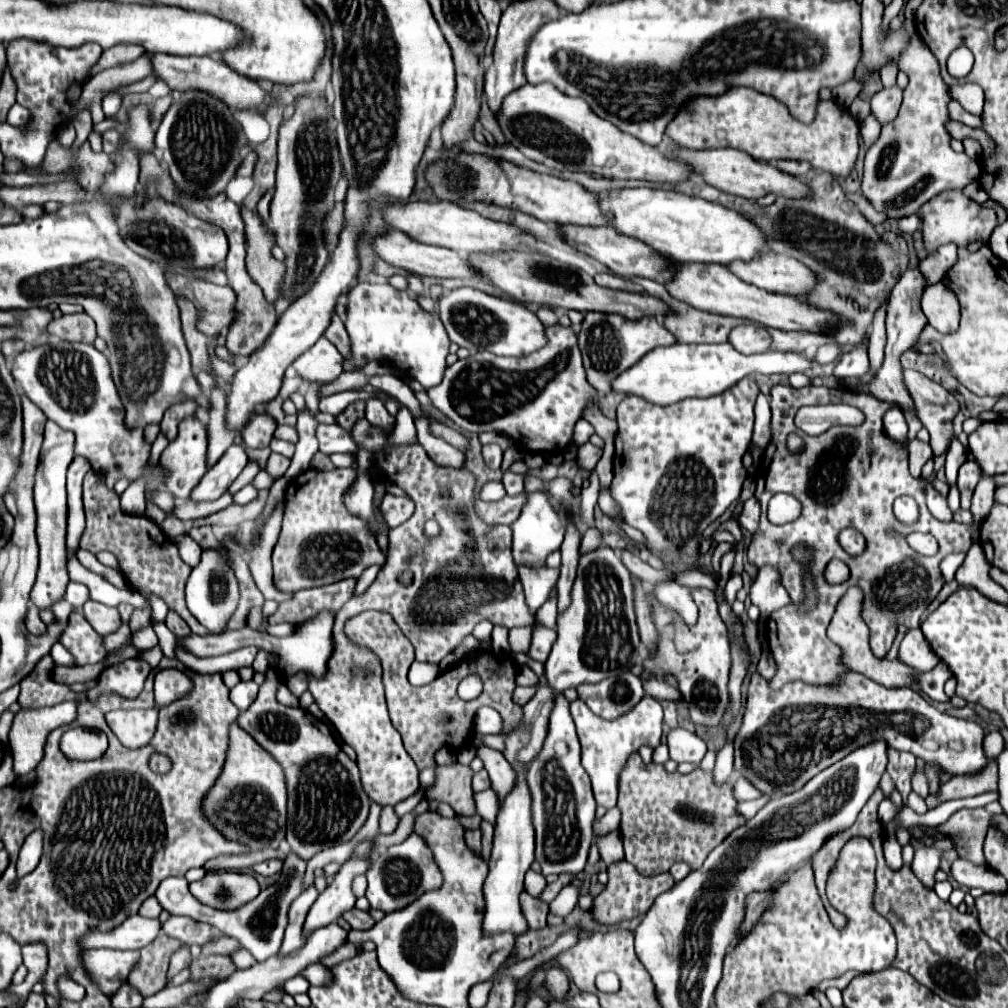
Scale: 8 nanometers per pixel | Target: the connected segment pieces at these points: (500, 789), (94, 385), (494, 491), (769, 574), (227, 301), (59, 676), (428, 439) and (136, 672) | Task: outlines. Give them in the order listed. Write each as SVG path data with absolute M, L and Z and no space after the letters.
M477 746L477 756L483 760L485 770L489 772L489 778L491 778L491 788L495 788L501 802L511 790L511 786L515 784L515 772L511 770L503 754L499 754L497 750L491 750L487 746Z
M47 342L41 346L33 346L29 350L19 352L11 362L11 372L15 372L15 380L23 388L25 396L43 410L43 414L71 430L75 434L75 452L87 458L95 472L101 472L105 480L115 484L119 478L129 478L131 482L137 480L147 462L149 462L149 446L143 440L143 430L127 430L123 424L123 404L119 402L119 394L111 380L111 368L107 358L93 346L85 342Z
M489 482L489 484L483 486L483 490L481 490L479 496L481 496L481 500L485 500L485 502L489 502L489 500L499 500L499 498L505 496L505 488L503 488L501 482Z
M771 564L759 568L751 584L749 596L751 602L761 608L761 622L765 622L773 610L791 602L787 590L781 584L781 572Z
M175 272L167 274L167 282L175 294L185 296L195 304L199 312L197 330L203 334L217 336L221 332L227 332L235 322L237 296L229 286L217 286L207 280L193 280Z
M95 664L95 666L55 666L55 676L51 676L55 682L63 682L63 684L73 684L73 682L87 682L93 676L99 674L99 670L103 670L103 664Z
M423 416L415 418L415 426L417 426L417 440L419 440L419 444L427 450L427 454L431 456L431 460L435 464L439 464L439 466L463 466L465 464L463 452L453 448L445 440L437 438L429 430L429 420L427 418L423 418Z
M143 658L130 659L111 666L105 669L105 676L99 678L99 690L89 690L87 698L91 702L97 702L105 694L117 694L121 698L133 700L143 692L143 684L149 672L151 666Z

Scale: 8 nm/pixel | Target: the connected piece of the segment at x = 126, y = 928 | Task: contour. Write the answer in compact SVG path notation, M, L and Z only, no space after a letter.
M139 914L129 916L123 924L119 924L115 930L103 934L103 932L89 932L79 940L79 946L83 950L87 948L117 948L117 950L141 950L149 942L153 942L155 936L161 932L161 922L153 918L143 918Z

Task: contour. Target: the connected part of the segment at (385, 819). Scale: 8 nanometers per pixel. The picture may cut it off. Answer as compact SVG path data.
M385 806L383 812L381 812L381 826L379 826L381 834L391 834L397 828L397 822L399 822L399 818L395 816L393 808L391 806Z

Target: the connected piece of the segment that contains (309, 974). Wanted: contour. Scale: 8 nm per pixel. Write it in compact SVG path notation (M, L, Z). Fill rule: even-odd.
M309 964L309 966L303 968L299 974L301 974L303 978L307 978L311 986L323 986L323 982L329 982L329 978L331 978L331 976L327 974L327 970L329 970L329 968L325 968L323 964Z

